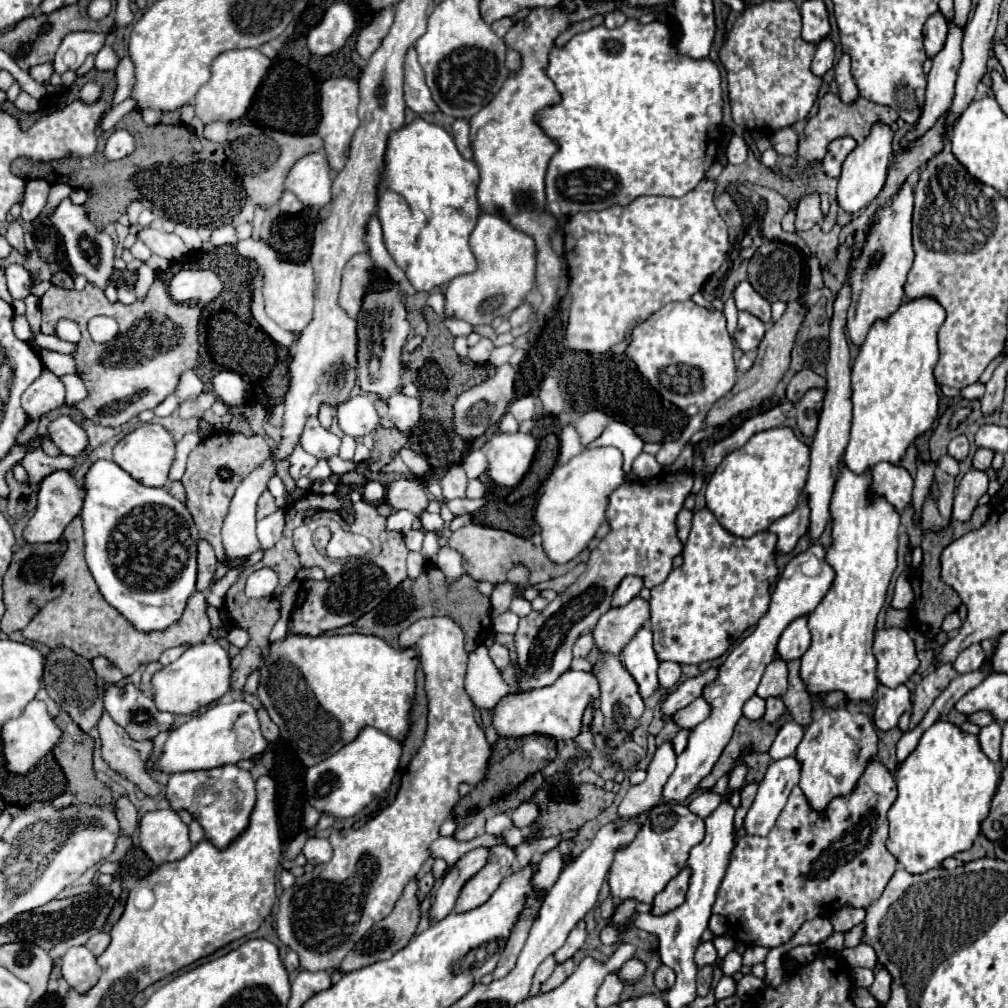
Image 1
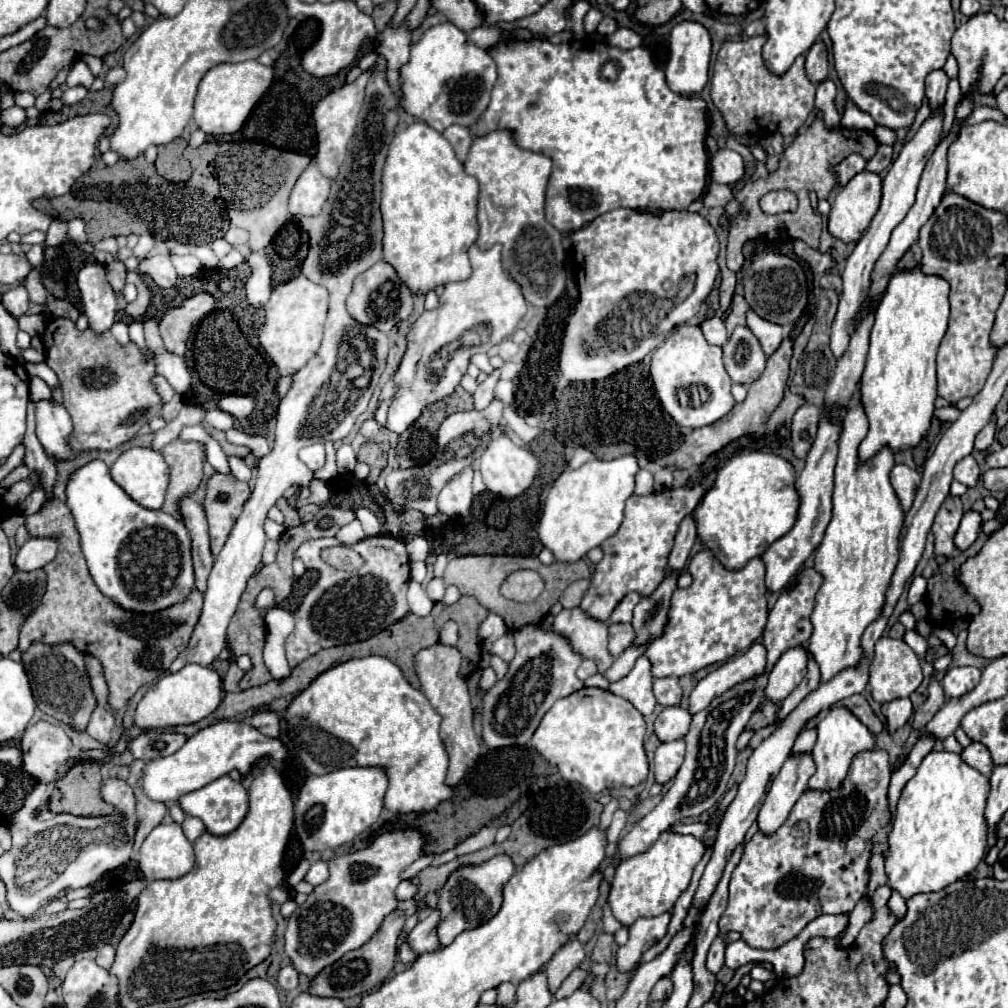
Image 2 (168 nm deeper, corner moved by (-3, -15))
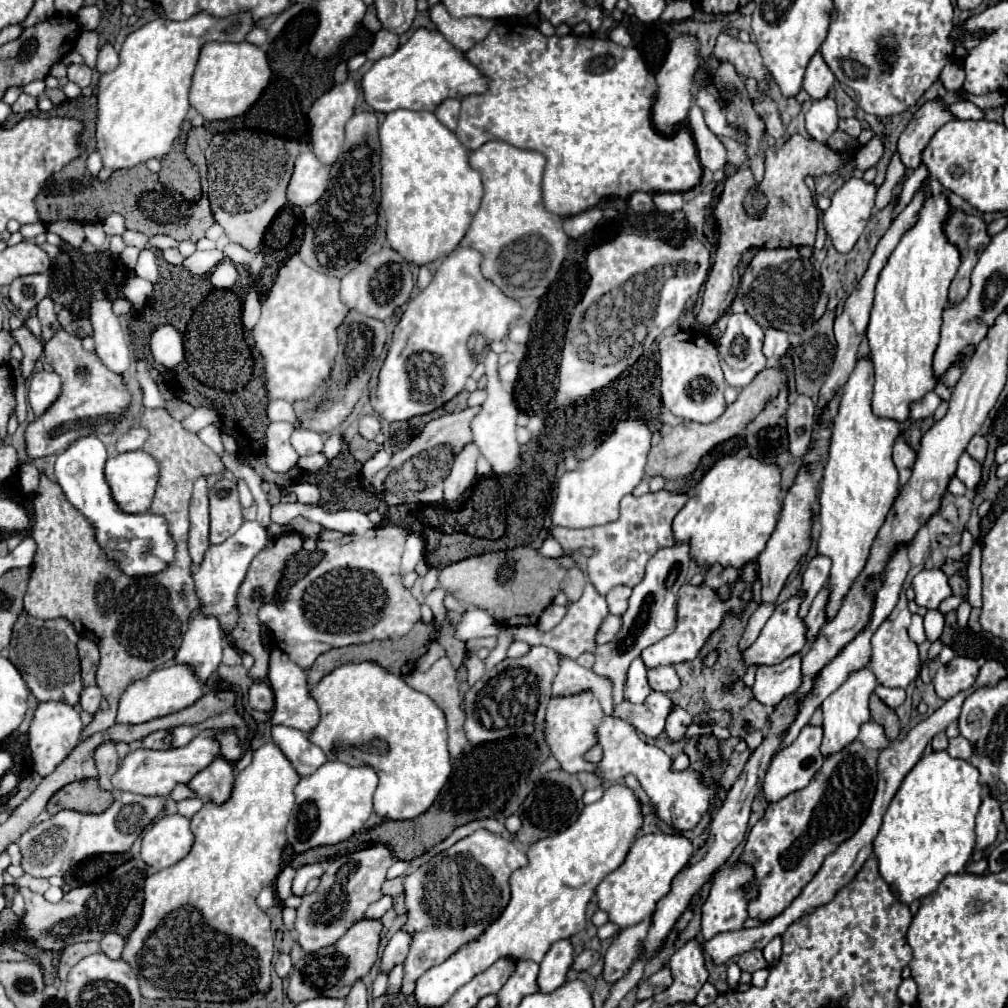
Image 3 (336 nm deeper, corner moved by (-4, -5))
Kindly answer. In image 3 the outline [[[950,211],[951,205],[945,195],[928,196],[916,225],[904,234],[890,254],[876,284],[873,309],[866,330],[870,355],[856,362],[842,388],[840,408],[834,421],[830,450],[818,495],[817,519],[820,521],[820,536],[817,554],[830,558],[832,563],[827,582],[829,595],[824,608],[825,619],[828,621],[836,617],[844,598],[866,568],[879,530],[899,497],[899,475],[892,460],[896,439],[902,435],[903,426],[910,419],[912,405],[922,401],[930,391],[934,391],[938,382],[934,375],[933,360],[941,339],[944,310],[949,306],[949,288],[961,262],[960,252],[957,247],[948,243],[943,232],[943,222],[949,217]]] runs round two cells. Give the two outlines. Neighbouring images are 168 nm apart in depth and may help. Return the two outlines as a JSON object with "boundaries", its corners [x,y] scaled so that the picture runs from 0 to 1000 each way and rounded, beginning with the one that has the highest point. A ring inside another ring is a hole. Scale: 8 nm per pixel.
{"boundaries":[[[[938,193],[921,194],[909,223],[893,237],[869,282],[866,307],[859,327],[863,344],[861,355],[868,370],[864,404],[871,415],[886,416],[896,423],[903,416],[905,402],[927,388],[931,379],[927,372],[926,357],[934,336],[937,308],[941,304],[941,286],[953,260],[952,250],[949,245],[940,241],[936,230],[936,220],[941,215],[942,209],[943,203]]],[[[862,355],[849,359],[835,385],[833,405],[827,418],[823,446],[813,483],[811,515],[813,517],[813,532],[811,550],[823,554],[825,559],[820,577],[822,590],[817,603],[821,616],[829,612],[837,593],[859,563],[867,537],[894,486],[885,450],[889,436],[895,432],[896,422],[866,411],[867,379],[867,365]]]]}

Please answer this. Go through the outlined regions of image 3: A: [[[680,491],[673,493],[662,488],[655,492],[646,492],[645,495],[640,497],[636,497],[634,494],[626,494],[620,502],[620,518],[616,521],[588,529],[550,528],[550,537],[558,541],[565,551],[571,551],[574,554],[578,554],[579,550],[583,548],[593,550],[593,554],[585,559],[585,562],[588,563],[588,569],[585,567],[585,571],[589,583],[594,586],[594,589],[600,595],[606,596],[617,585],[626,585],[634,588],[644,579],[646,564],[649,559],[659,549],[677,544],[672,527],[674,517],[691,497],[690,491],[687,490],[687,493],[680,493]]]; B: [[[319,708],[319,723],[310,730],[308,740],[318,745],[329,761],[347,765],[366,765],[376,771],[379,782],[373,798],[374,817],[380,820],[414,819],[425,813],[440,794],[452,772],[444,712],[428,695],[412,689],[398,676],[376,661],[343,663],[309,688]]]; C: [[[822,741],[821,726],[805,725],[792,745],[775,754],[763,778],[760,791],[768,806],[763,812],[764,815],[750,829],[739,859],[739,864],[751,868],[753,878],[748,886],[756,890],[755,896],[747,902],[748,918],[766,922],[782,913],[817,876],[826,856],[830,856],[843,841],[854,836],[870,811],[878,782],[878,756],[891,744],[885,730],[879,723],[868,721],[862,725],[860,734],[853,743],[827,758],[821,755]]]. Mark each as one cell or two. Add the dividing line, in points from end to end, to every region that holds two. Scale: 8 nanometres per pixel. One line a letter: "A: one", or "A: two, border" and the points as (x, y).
A: one
B: one
C: two, border (825, 758), (804, 786), (776, 802), (768, 804)

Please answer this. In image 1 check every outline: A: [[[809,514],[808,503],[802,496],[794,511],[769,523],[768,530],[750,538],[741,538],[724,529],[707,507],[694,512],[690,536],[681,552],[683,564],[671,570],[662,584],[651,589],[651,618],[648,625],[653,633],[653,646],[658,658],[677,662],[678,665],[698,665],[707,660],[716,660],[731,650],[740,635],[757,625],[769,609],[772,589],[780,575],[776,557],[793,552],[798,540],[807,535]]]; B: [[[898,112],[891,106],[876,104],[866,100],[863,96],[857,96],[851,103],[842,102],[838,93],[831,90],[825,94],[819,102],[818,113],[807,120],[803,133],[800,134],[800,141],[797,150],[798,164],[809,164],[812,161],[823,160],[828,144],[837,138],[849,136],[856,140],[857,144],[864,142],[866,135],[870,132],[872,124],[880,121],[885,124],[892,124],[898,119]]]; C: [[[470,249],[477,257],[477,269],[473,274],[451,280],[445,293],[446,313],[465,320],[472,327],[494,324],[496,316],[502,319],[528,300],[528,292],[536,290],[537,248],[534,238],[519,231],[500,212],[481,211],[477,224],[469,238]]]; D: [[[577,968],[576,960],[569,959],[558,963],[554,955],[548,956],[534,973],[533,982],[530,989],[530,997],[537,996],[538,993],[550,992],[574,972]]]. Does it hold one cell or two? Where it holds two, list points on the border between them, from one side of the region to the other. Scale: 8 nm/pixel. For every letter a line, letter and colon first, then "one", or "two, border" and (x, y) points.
A: two, border (768, 530), (777, 538), (774, 548), (777, 554)
B: one
C: one
D: two, border (559, 963), (539, 987), (541, 992)

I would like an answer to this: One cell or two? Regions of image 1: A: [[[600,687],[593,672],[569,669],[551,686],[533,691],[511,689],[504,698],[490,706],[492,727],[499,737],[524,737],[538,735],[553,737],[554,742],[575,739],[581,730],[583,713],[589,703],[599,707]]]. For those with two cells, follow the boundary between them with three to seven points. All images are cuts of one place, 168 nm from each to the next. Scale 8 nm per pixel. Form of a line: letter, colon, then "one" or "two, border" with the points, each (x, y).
A: one

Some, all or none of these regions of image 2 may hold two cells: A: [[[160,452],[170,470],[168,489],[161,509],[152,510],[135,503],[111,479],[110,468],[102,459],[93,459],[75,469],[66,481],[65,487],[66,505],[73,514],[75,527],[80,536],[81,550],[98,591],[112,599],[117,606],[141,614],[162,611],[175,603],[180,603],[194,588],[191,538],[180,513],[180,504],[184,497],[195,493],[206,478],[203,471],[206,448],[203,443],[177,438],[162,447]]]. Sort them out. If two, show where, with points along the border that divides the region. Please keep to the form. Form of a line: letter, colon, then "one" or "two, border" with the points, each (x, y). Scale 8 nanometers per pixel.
A: two, border (160, 509), (172, 515), (183, 522)

